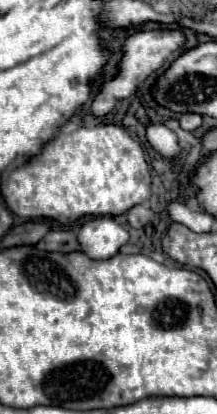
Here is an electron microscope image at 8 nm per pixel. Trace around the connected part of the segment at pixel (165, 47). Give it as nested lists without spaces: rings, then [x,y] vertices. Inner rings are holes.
[[[167,29],[139,31],[139,33],[131,35],[131,37],[127,37],[127,41],[123,43],[123,57],[121,57],[119,71],[117,71],[117,75],[111,81],[103,83],[99,93],[93,97],[93,103],[91,103],[91,109],[89,109],[91,115],[93,117],[103,117],[115,107],[117,101],[121,101],[125,97],[131,97],[135,93],[137,85],[145,77],[149,77],[153,71],[157,71],[165,63],[167,55],[173,53],[175,49],[179,49],[183,45],[183,41],[185,41],[185,37],[183,37],[181,31],[167,31]]]

